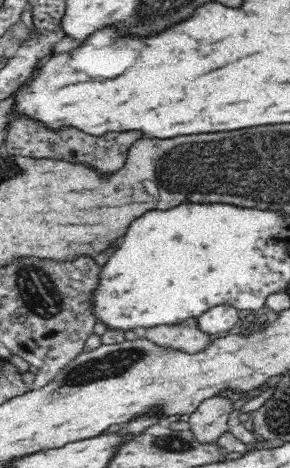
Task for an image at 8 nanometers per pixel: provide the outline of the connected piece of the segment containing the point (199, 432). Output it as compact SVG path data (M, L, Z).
M215 396L202 401L188 421L195 440L203 444L217 442L219 436L228 431L232 409L233 401L229 397Z

